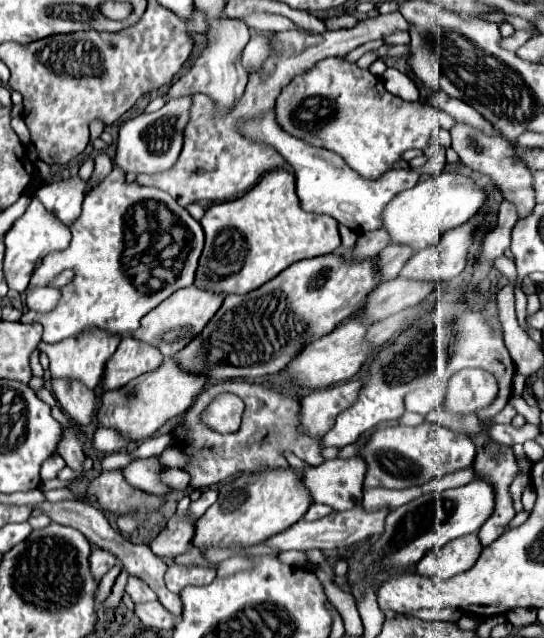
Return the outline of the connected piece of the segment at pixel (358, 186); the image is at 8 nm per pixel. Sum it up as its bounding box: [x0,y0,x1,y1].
[245,111,421,233]

